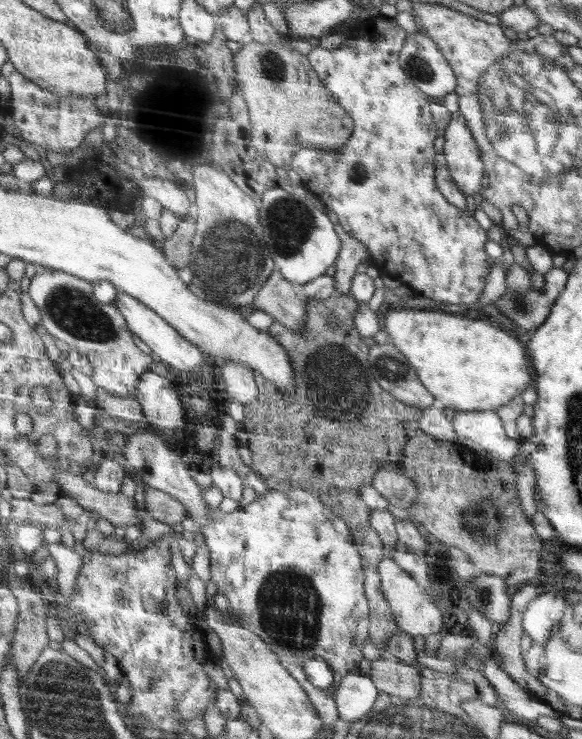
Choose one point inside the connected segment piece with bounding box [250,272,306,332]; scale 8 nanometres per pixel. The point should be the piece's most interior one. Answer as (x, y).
(280, 299)

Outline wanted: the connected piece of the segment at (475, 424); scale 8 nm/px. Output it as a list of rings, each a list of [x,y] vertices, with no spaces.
[[[495,410],[457,411],[452,420],[460,439],[480,448],[486,454],[495,454],[500,460],[512,462],[518,452],[518,442],[506,436],[505,425]]]

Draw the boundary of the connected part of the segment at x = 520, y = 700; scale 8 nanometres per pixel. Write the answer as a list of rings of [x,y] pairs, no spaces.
[[[497,657],[482,665],[483,671],[489,677],[489,681],[496,688],[500,700],[500,707],[511,717],[522,716],[526,720],[536,720],[538,716],[546,715],[558,718],[558,712],[550,706],[534,700],[534,696],[528,694],[511,676],[508,676],[500,667]]]

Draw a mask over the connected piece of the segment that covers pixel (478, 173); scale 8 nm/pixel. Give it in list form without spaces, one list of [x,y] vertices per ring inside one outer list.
[[[458,111],[452,114],[450,122],[444,131],[444,153],[447,168],[452,175],[454,182],[462,193],[476,194],[482,187],[482,174],[484,174],[485,164],[482,164],[481,152],[477,141],[474,140],[473,132],[466,124],[465,117]]]

